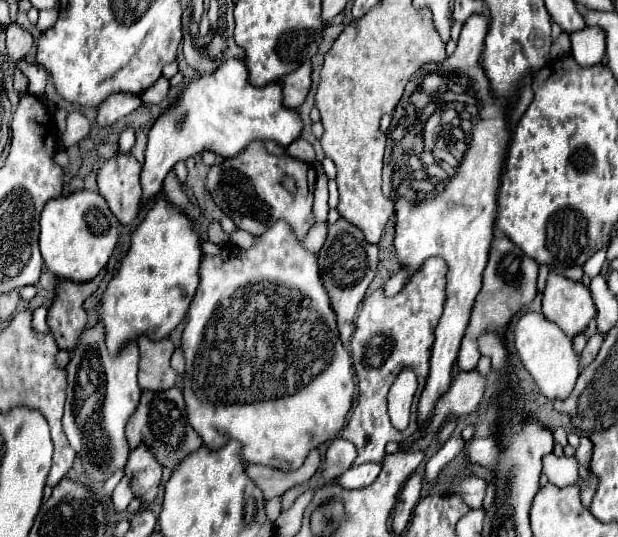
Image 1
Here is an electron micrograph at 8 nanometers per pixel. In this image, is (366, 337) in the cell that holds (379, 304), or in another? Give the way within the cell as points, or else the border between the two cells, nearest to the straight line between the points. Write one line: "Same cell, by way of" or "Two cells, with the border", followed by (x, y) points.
Same cell, by way of (374, 325)

